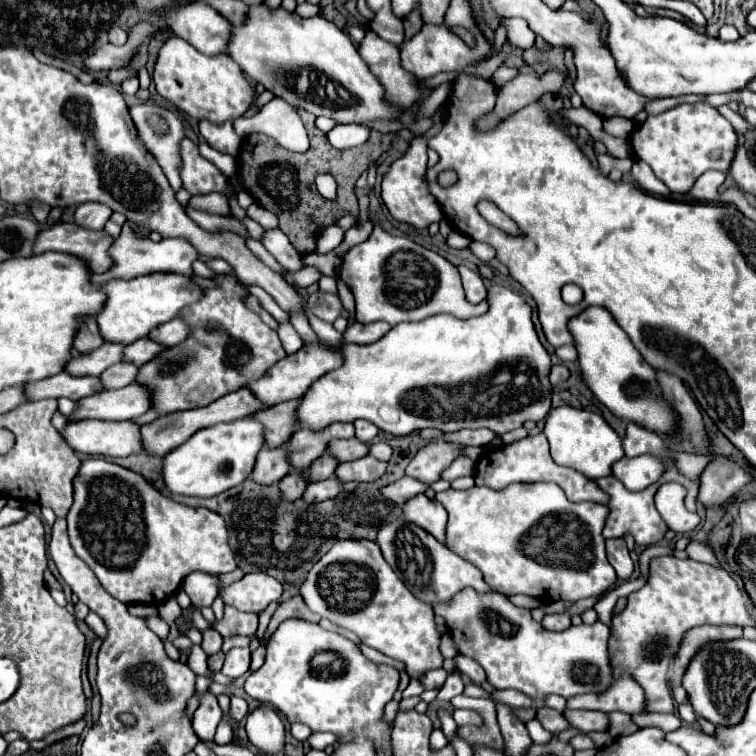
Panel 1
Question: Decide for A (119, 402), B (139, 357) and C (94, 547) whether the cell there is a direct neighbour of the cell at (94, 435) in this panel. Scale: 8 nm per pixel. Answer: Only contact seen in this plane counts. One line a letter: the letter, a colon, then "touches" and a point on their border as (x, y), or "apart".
A: touches (99, 419)
B: apart
C: touches (99, 456)

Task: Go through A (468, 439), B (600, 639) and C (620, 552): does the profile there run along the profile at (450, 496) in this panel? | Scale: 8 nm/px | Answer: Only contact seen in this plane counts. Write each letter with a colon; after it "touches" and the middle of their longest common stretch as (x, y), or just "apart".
A: apart
B: touches (500, 592)
C: touches (610, 563)

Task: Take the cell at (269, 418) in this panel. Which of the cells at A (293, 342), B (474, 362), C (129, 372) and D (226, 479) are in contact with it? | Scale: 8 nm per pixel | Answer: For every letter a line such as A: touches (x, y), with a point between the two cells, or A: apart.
A: apart
B: touches (295, 414)
C: apart
D: touches (262, 427)

